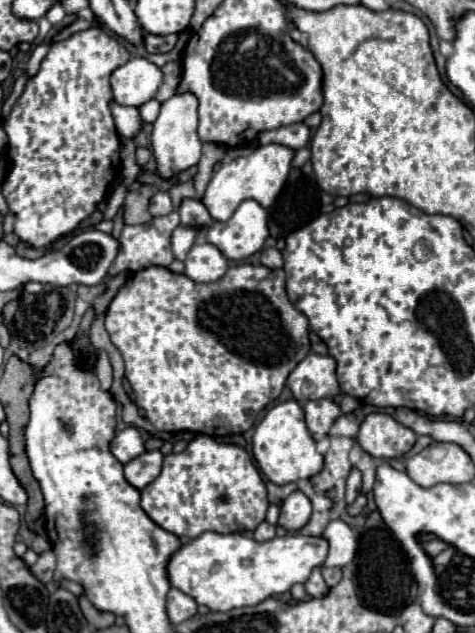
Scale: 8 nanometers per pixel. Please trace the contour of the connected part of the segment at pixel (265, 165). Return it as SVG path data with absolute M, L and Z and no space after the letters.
M270 143L270 145L254 149L248 157L238 157L238 159L232 159L230 163L220 165L220 169L214 173L212 181L208 183L206 193L202 197L202 203L210 211L212 219L216 219L216 221L230 219L230 215L236 211L236 207L246 199L254 199L262 207L270 207L276 201L278 193L282 191L282 187L288 179L288 173L292 167L290 165L292 157L294 157L294 149L290 149L286 145Z

